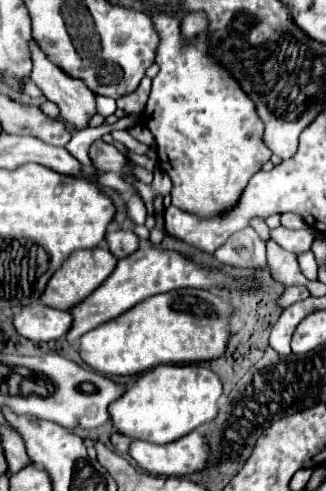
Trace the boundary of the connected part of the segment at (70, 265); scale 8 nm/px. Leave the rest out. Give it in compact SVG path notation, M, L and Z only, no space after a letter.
M107 247L75 251L75 255L71 255L71 259L67 259L67 263L63 263L63 267L59 267L59 271L55 271L55 275L49 279L39 301L55 309L71 309L73 305L83 301L87 295L91 295L111 275L115 265L117 265L117 259L109 253Z

